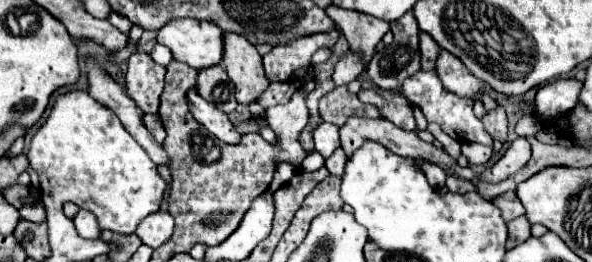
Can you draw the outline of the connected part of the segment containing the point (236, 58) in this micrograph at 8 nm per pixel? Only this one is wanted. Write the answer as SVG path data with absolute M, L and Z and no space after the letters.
M225 34L223 66L227 68L227 74L237 88L235 98L239 104L257 102L257 98L269 86L261 64L261 54L253 44L249 44L247 38L239 34Z

